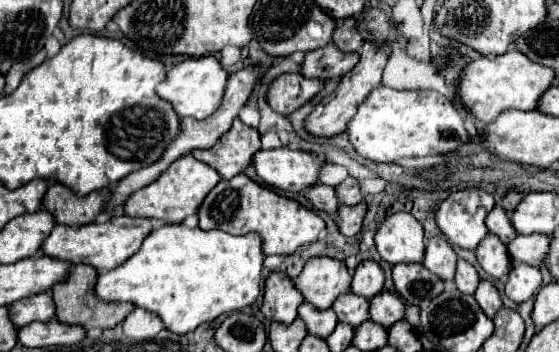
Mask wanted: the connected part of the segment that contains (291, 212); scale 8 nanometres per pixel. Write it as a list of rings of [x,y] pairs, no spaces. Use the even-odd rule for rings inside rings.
[[[244,173],[232,179],[222,179],[200,205],[198,217],[202,229],[222,229],[232,235],[246,235],[250,231],[260,233],[266,255],[290,255],[302,243],[314,243],[326,229],[324,219],[314,209],[258,185]]]

